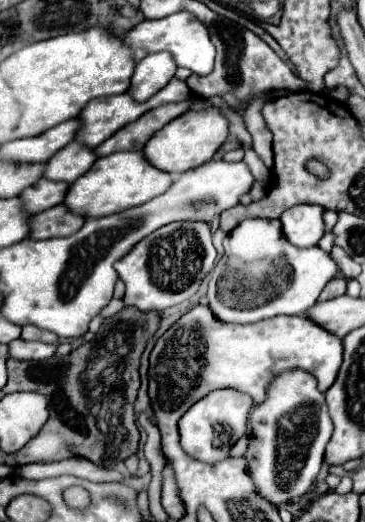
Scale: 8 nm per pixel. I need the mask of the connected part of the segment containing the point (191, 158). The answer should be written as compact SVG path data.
M209 106L203 110L185 112L177 120L171 120L171 124L161 128L161 132L157 132L157 136L153 136L153 140L145 146L145 156L149 156L149 162L155 168L181 174L209 162L217 154L217 150L225 144L227 136L229 136L229 120L217 106Z

